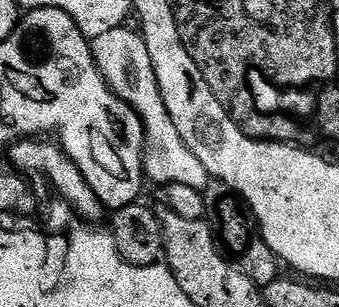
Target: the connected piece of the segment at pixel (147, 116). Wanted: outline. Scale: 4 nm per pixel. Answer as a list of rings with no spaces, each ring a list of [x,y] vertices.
[[[125,26],[106,30],[106,34],[91,37],[92,57],[105,82],[112,87],[112,92],[140,115],[144,124],[144,174],[149,181],[156,184],[181,184],[184,188],[193,188],[196,194],[203,193],[210,183],[206,166],[194,158],[194,150],[182,142],[166,102],[162,102],[162,90],[154,74],[154,62],[146,46],[143,35],[135,27]]]

